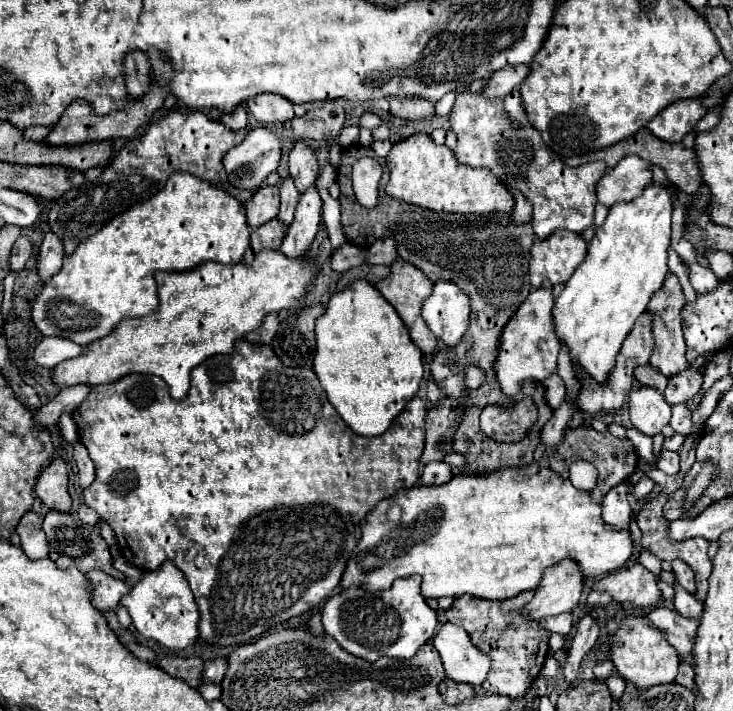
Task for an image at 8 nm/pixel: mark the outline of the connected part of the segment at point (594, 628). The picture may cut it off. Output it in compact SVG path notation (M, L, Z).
M586 616L586 618L582 618L578 622L576 632L574 632L574 636L568 642L568 656L566 656L564 664L562 664L564 678L568 682L572 682L572 680L578 678L582 656L588 654L594 648L596 640L598 640L598 634L600 634L600 626L590 616Z

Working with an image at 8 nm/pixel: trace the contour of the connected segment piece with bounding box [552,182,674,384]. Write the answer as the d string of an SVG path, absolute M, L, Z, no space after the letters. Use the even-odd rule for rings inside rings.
M650 184L638 198L630 202L618 202L610 208L606 222L596 230L592 242L588 244L586 260L574 270L568 278L562 294L554 300L552 320L556 336L562 344L568 346L574 370L586 372L598 384L606 384L610 372L614 370L616 356L624 338L630 334L636 318L646 312L650 296L662 286L668 274L668 248L670 248L670 216L672 216L672 200L668 188L658 184Z

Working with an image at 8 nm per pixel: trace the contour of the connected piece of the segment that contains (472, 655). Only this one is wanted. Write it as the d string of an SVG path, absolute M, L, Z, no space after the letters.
M446 622L436 632L432 644L438 648L446 676L454 682L464 682L470 686L482 686L490 668L490 658L482 656L478 648L474 648L470 636L466 636L462 626Z

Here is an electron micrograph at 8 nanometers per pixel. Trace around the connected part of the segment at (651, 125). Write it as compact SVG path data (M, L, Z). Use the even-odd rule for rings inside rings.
M680 100L664 108L654 120L648 122L648 130L666 142L682 142L682 138L694 130L696 122L706 114L700 100Z

